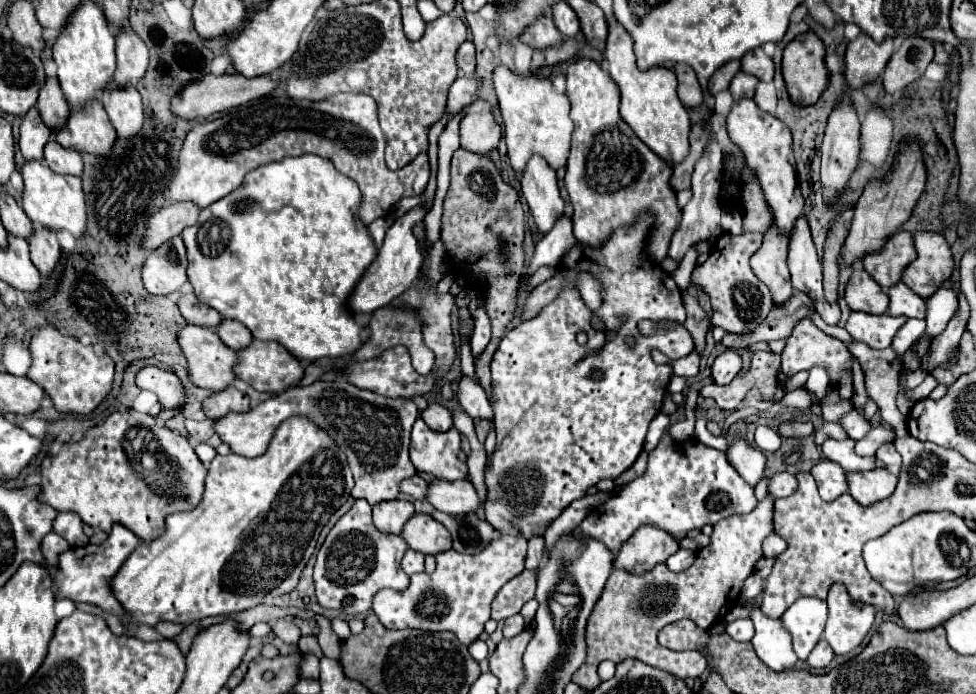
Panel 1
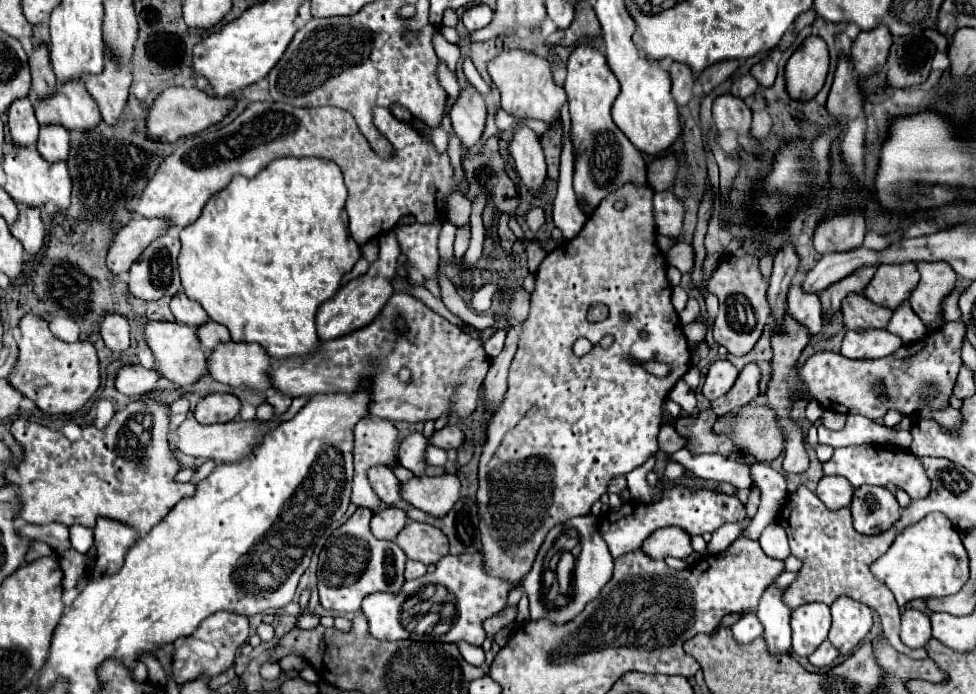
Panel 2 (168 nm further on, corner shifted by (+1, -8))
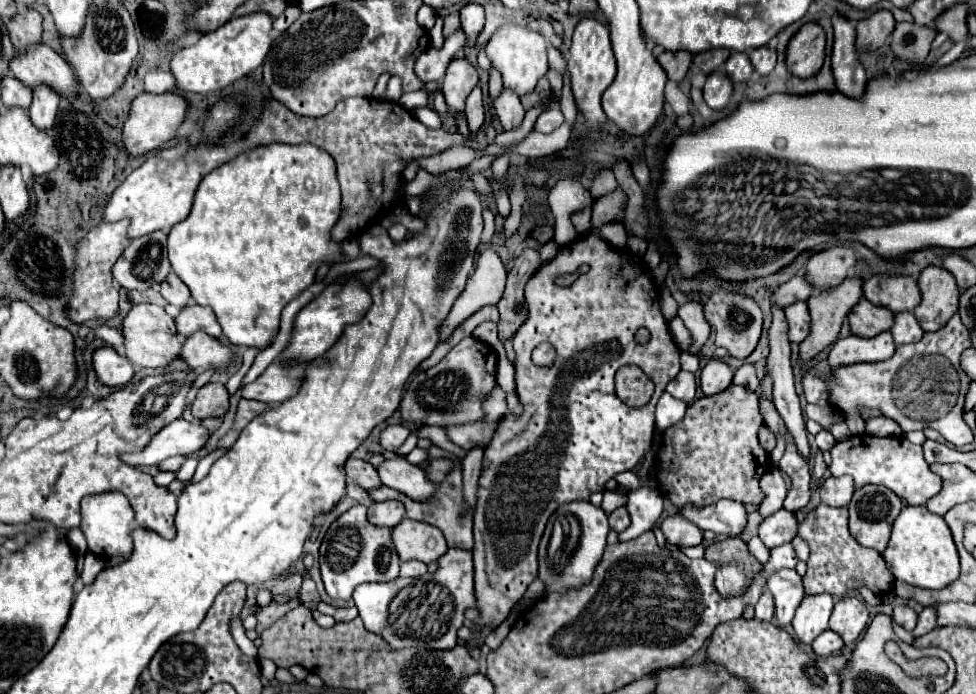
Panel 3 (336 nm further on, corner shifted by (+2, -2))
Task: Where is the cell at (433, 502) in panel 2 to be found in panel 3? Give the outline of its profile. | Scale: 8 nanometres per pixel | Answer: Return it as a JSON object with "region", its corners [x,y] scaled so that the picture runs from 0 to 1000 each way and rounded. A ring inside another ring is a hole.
{"region":[[[399,661],[390,667],[386,679],[392,699],[415,710],[423,722],[438,722],[444,716],[444,705],[448,705],[448,696],[435,687],[435,676],[421,670],[415,661]]]}

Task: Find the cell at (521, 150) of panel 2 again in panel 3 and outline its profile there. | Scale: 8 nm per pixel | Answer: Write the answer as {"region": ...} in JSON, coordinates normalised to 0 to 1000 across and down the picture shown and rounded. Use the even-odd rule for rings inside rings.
{"region":[[[515,128],[515,134],[507,143],[507,157],[509,157],[509,169],[517,189],[532,183],[538,169],[538,157],[536,157],[532,140],[522,128]]]}

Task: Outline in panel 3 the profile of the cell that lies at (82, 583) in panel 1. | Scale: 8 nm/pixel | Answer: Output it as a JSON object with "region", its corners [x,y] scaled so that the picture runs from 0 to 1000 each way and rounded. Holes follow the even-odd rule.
{"region":[[[103,710],[103,713],[91,713],[83,722],[83,765],[87,768],[90,793],[103,804],[114,804],[134,797],[134,774],[132,765],[138,756],[138,739],[124,710]]]}

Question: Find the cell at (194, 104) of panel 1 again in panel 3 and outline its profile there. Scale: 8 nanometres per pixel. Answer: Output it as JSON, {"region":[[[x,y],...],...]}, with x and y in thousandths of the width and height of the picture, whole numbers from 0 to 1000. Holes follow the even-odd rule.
{"region":[[[144,134],[138,140],[134,151],[132,171],[126,180],[126,206],[132,220],[147,223],[165,212],[181,195],[181,183],[190,174],[194,160],[194,148],[183,134]]]}

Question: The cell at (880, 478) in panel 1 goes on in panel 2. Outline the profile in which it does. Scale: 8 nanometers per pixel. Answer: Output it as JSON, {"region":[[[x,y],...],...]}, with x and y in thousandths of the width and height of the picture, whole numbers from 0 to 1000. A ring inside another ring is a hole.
{"region":[[[879,702],[871,733],[875,762],[883,771],[910,765],[922,748],[922,728],[908,702]]]}

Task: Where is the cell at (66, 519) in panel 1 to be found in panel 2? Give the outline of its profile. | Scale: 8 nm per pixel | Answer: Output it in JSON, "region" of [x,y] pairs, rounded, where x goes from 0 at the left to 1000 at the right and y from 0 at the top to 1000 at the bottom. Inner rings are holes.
{"region":[[[16,748],[14,754],[16,768],[20,774],[27,774],[31,780],[43,780],[47,785],[53,788],[55,797],[64,800],[68,791],[72,791],[72,771],[70,762],[64,759],[61,754],[51,754],[51,756],[31,756],[31,754],[23,754],[20,748]]]}

